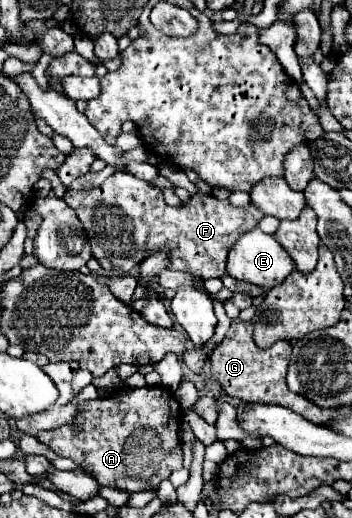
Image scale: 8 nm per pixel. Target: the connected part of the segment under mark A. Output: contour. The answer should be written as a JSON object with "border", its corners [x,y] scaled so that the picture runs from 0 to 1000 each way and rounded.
{"border":[[[466,747],[341,751],[313,766],[227,774],[210,817],[233,820],[222,840],[210,840],[205,820],[176,820],[108,836],[108,851],[165,882],[193,882],[239,902],[290,936],[364,944],[369,952],[443,944],[460,925],[517,902],[517,855],[506,844],[517,793],[506,770]]]}

